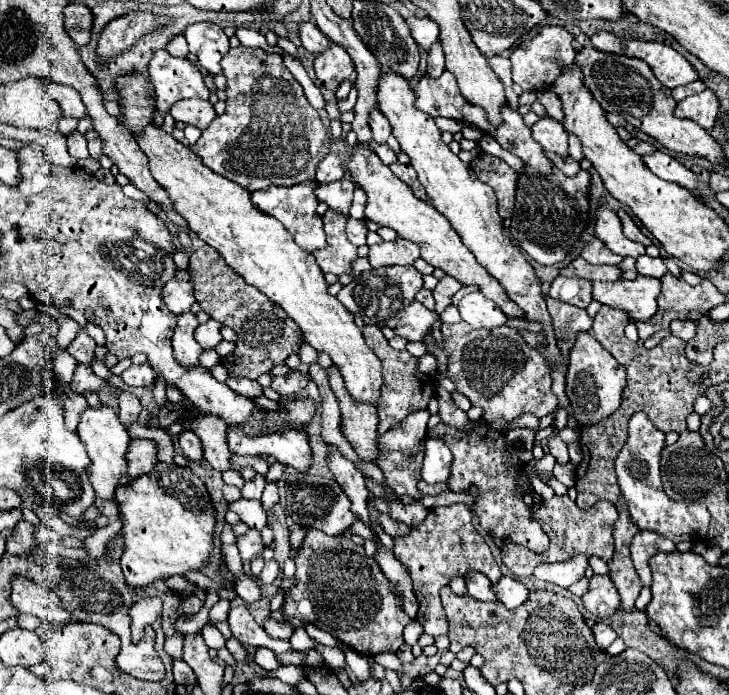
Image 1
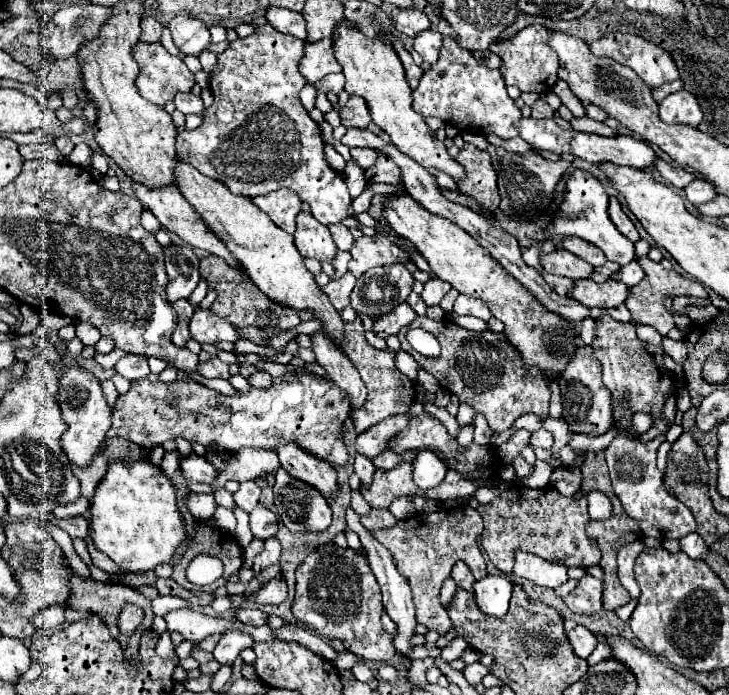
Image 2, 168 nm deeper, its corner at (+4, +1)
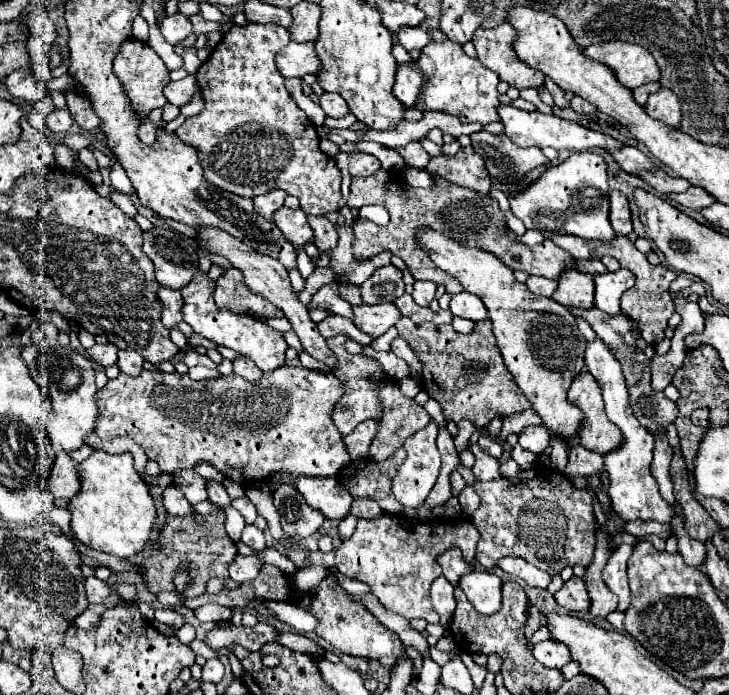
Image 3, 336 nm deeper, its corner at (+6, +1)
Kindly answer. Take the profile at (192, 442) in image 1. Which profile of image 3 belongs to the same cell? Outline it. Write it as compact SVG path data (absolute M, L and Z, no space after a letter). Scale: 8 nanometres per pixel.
M208 480L208 496L210 496L210 502L216 504L220 510L228 508L228 504L232 502L230 496L226 494L226 488L214 480Z

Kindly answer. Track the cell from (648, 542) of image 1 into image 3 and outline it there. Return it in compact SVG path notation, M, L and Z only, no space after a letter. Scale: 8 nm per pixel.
M622 544L614 550L614 554L608 558L608 564L604 566L602 578L606 582L606 586L618 596L618 612L624 612L630 606L632 594L628 588L628 578L626 578L626 562L632 554L632 546L630 544Z

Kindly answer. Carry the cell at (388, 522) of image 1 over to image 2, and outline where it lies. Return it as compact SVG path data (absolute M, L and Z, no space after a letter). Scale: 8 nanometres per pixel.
M372 510L370 514L360 516L360 522L368 530L378 530L378 528L392 528L392 524L396 524L398 520L390 514L390 510Z

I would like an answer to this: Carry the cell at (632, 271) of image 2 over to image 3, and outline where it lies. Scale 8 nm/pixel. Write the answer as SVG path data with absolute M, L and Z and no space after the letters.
M618 270L618 272L604 272L594 274L594 308L606 312L606 314L618 314L620 312L620 296L634 284L634 276L630 270Z

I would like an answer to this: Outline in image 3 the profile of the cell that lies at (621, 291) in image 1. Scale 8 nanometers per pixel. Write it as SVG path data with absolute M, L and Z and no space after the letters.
M566 270L558 278L558 288L552 294L552 298L568 308L592 308L594 280L590 274L582 274L578 270Z

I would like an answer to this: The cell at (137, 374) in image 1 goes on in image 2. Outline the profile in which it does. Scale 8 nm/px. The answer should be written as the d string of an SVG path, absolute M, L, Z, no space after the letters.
M126 354L122 360L116 362L114 370L124 376L126 380L130 382L136 382L140 378L146 378L150 374L150 368L148 368L148 362L144 356L136 356L136 354Z

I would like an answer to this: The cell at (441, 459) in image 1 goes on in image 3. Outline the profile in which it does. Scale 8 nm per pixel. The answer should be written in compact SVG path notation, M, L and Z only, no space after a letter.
M430 420L430 424L426 428L422 428L420 432L414 432L414 436L410 436L404 442L406 460L398 468L398 472L392 480L392 492L398 498L398 502L406 508L422 506L424 500L428 498L438 474L440 474L440 454L438 454L438 448L436 448L436 436L438 436L438 422Z

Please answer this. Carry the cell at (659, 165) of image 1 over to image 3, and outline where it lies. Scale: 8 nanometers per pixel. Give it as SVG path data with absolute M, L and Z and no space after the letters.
M500 104L498 106L498 116L500 116L500 124L504 126L504 134L518 146L536 146L536 148L546 148L552 146L556 150L572 150L572 152L582 152L582 150L592 150L592 148L602 148L602 150L616 150L622 148L622 144L602 132L594 132L590 128L584 128L576 122L570 120L562 120L554 114L542 114L538 110L534 112L524 112L518 110L510 104Z

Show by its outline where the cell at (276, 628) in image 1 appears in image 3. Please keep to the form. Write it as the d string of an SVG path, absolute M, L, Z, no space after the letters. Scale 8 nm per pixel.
M206 604L194 610L194 616L200 622L228 622L230 620L230 608L218 606L218 604Z

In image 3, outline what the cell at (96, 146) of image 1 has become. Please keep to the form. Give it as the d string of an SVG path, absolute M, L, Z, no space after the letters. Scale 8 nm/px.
M54 110L48 116L48 128L52 132L68 132L74 126L74 118L68 110Z

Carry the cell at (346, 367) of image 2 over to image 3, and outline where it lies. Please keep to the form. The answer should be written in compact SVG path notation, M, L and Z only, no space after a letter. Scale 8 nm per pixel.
M200 228L200 230L196 230L196 232L198 232L198 236L200 236L198 244L200 244L204 250L228 258L228 260L234 264L234 268L238 268L238 270L244 272L244 282L246 282L246 286L248 286L252 292L264 296L266 300L270 300L272 304L276 304L276 306L284 312L284 316L286 316L288 322L292 324L296 336L300 338L300 344L302 344L304 352L308 352L312 358L324 362L324 364L328 364L328 366L334 366L334 364L336 364L336 358L334 358L334 354L330 352L330 348L326 346L326 340L320 336L316 324L314 324L314 322L310 320L310 316L308 316L308 310L300 304L298 296L294 294L294 288L292 288L290 278L288 278L288 270L286 270L278 260L274 260L274 258L270 258L270 256L264 256L264 254L260 254L260 252L254 252L250 246L246 246L244 242L236 240L234 236L222 232L222 230L218 230L218 228Z

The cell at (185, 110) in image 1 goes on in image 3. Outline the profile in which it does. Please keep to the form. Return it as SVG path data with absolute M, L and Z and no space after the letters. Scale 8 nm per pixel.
M188 74L184 80L170 82L164 88L164 96L168 98L168 102L172 102L176 106L184 106L186 102L190 102L194 92L198 92L198 84L196 84L196 78L192 74Z

